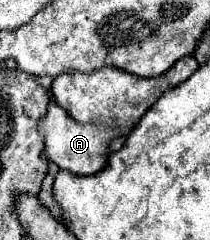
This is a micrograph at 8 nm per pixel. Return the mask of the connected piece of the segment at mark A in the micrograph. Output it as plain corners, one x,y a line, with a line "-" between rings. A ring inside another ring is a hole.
48,92
50,96
50,102
48,102
48,112
46,116
38,122
40,126
40,134
44,136
44,156
58,164
60,170
68,170
76,176
90,176
90,174
96,174
100,172
104,166
106,166
106,160
110,156
110,150
108,150
108,142
116,136
120,136
118,128
114,130
112,124
78,124
74,122
64,110
62,106
58,106
52,98
52,94

